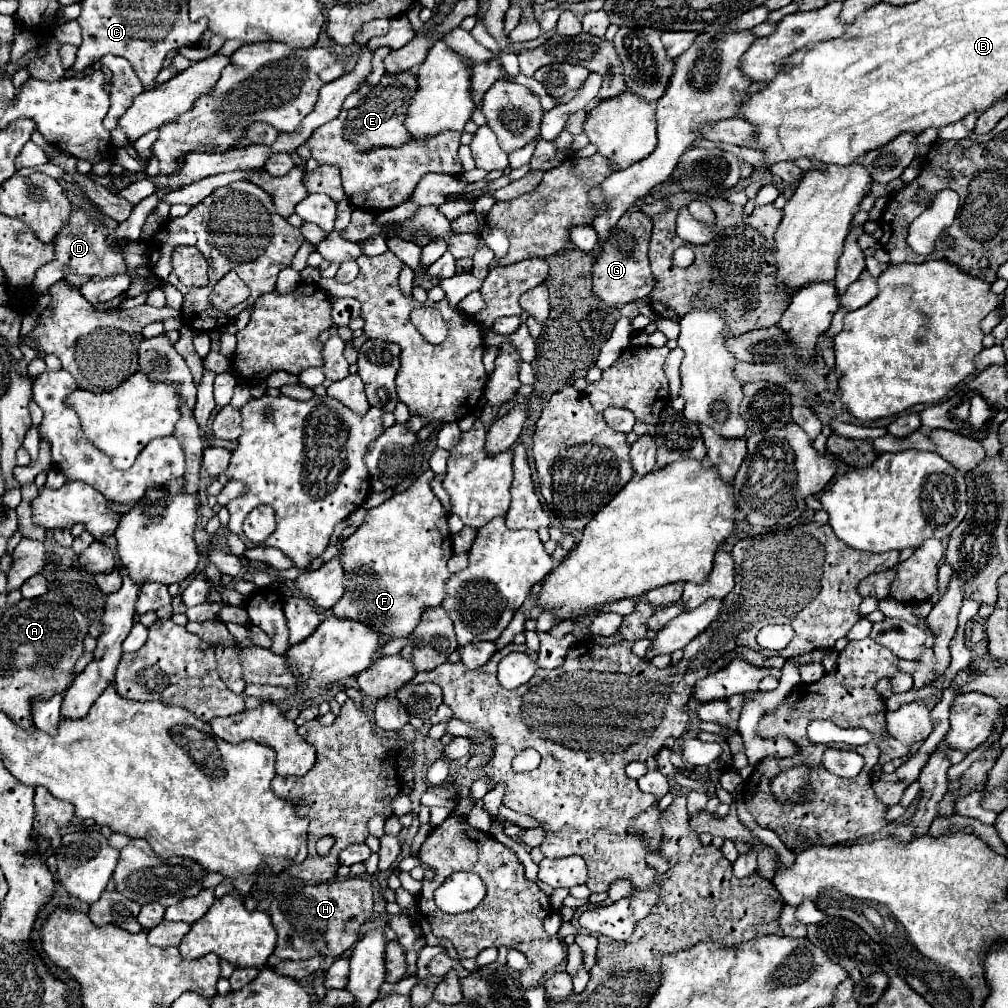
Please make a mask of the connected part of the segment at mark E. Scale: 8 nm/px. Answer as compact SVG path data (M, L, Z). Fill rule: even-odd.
M400 72L394 76L384 74L380 84L374 86L368 96L360 98L360 102L348 110L346 118L346 138L358 146L358 150L372 150L374 146L390 146L398 148L410 140L408 130L404 128L406 110L410 100L416 94L416 76L412 72Z

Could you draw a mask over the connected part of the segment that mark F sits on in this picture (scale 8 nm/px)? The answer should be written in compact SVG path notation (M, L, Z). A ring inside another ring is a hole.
M428 470L410 488L396 492L384 504L368 510L364 524L344 540L340 562L342 568L346 570L346 580L344 580L346 592L332 608L334 616L366 622L368 626L374 626L374 630L378 630L382 638L388 640L388 638L408 636L420 622L420 616L426 608L440 606L446 594L444 584L450 578L446 562L453 551L448 532L448 512L442 508L440 500L431 490L432 478L434 472Z

